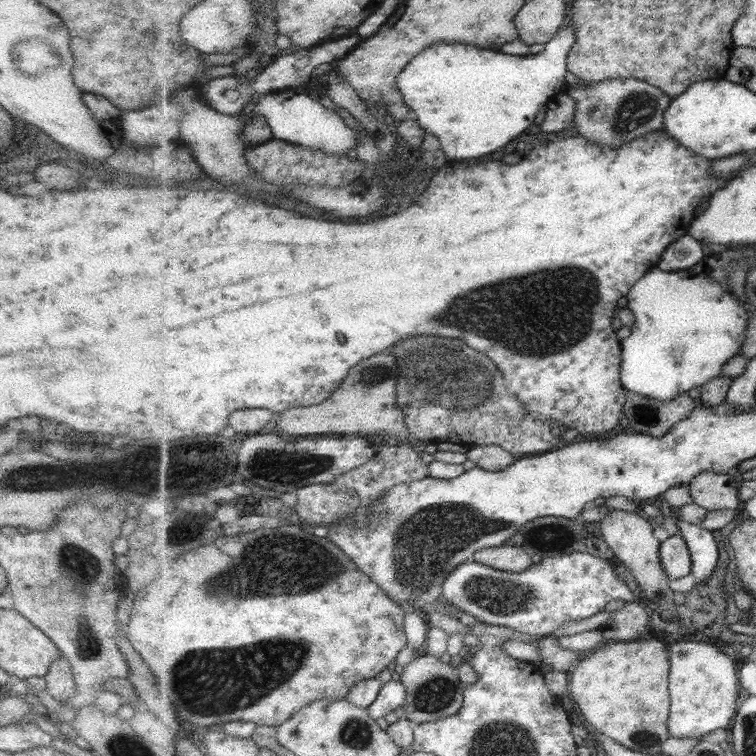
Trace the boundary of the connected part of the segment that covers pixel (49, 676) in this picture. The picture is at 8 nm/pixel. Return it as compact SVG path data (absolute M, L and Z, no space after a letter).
M63 656L51 661L43 678L46 682L46 691L57 702L63 702L74 693L75 674L70 668L69 661Z

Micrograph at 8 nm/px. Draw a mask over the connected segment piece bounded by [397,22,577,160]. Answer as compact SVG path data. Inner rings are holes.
M567 22L545 49L525 56L439 43L423 50L397 80L407 106L419 114L419 122L427 132L439 136L451 160L479 158L521 136L553 96L565 91L568 58L575 42L577 35Z

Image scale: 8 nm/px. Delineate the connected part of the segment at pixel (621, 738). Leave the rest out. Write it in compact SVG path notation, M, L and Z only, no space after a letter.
M659 640L651 642L607 642L597 650L591 650L571 672L570 694L584 715L584 720L597 731L614 738L627 748L650 755L659 754L661 746L671 738L670 714L672 698L670 695L669 652Z

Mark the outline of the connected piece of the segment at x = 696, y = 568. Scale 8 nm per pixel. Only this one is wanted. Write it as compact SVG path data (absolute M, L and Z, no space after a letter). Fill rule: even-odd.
M678 518L680 536L687 542L692 557L692 574L696 582L706 582L719 562L719 544L711 530L701 525L689 524Z

